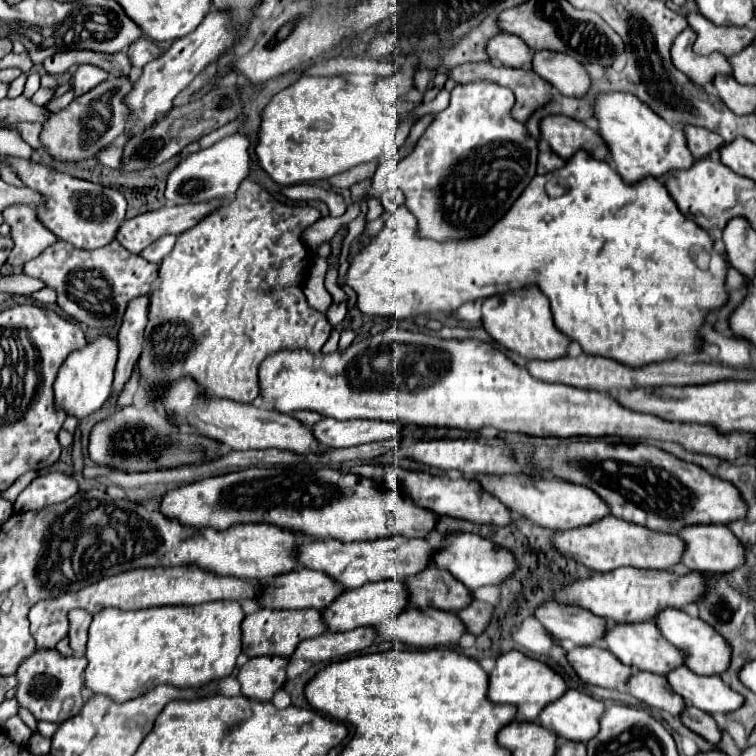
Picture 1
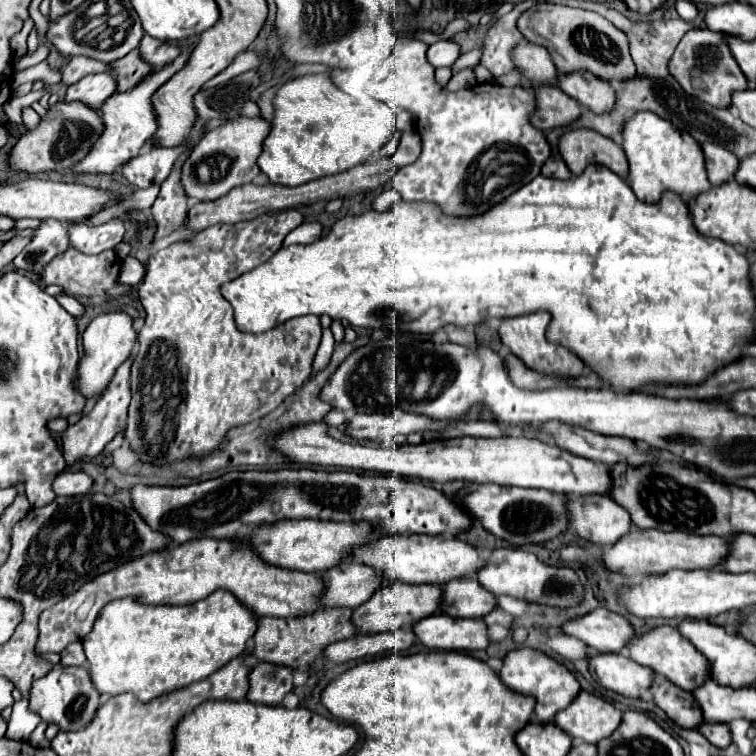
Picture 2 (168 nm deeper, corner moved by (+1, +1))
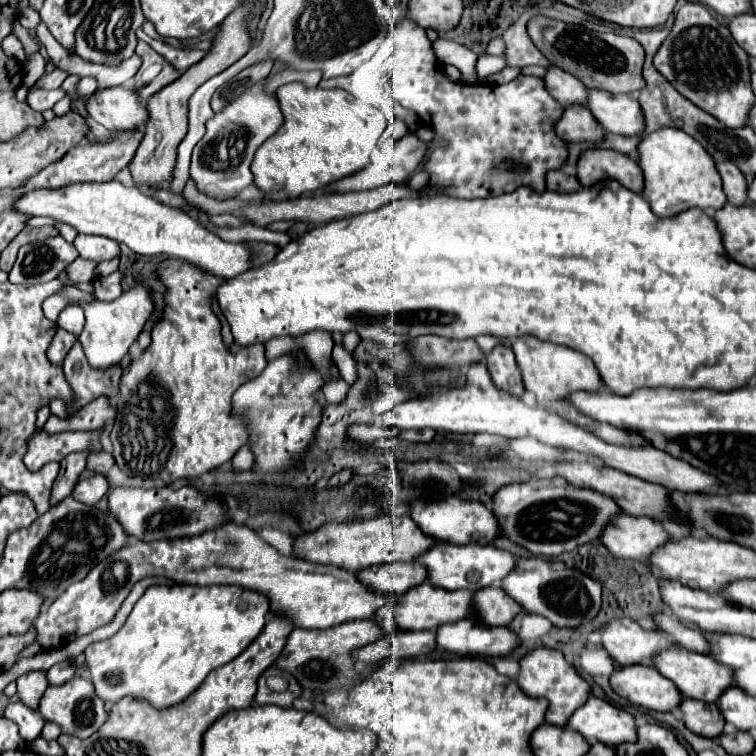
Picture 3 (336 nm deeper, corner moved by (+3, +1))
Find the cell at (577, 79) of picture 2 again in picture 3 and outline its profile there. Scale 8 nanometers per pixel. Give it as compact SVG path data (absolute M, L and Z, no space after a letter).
M592 92L588 98L588 108L606 132L620 136L638 136L644 132L644 112L638 100L630 96L612 96L610 92Z

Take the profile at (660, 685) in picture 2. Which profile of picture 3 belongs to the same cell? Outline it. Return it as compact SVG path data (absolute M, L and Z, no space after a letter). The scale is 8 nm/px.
M684 698L680 704L680 710L684 714L684 724L704 738L716 738L724 732L724 718L720 716L720 708L716 704L706 704L700 700Z

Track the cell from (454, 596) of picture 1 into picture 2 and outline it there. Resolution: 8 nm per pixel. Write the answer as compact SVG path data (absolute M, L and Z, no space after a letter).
M454 578L442 586L440 610L460 618L482 618L496 608L496 598L476 578Z

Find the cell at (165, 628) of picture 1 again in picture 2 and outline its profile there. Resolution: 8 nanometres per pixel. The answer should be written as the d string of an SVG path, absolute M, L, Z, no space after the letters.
M218 590L212 592L208 598L188 606L144 606L130 598L112 600L100 610L92 632L84 638L82 644L90 662L92 684L100 694L114 696L122 692L132 692L140 702L148 702L160 694L208 678L230 660L238 658L246 650L246 644L254 636L254 632L254 614L246 606L242 606L236 596Z

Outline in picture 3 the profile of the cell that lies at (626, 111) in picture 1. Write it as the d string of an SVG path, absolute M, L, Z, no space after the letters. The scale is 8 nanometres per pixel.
M662 128L660 132L646 134L638 148L638 160L646 178L644 198L656 216L670 218L688 208L710 208L712 212L724 208L726 194L716 164L702 144L692 140L686 132L680 132L678 128Z

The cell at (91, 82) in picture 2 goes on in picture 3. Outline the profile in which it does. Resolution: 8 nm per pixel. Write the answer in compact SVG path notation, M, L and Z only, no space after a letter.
M132 86L98 90L86 98L86 108L96 122L112 133L140 130L150 118L148 108L140 104L140 96Z

